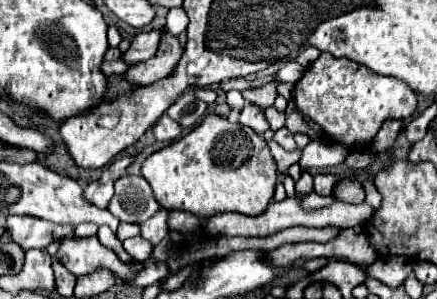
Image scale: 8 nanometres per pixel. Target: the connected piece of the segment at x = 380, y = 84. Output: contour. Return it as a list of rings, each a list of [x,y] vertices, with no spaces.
[[[320,54],[320,58],[306,68],[304,76],[294,86],[294,102],[302,116],[318,122],[328,138],[348,148],[364,148],[372,142],[382,122],[410,118],[418,106],[416,94],[406,82],[374,74],[364,64],[330,54]]]

